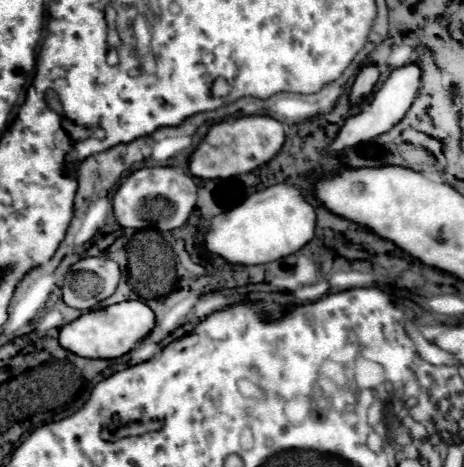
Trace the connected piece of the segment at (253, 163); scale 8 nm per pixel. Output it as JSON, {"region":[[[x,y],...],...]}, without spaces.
{"region":[[[242,116],[210,126],[204,140],[192,152],[186,174],[196,178],[232,178],[266,164],[284,144],[284,126],[270,116]]]}

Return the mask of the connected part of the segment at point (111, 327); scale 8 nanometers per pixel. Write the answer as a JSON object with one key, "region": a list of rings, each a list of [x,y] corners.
{"region":[[[128,300],[106,310],[92,310],[76,318],[74,322],[66,324],[60,330],[60,344],[62,348],[82,356],[82,358],[120,358],[128,354],[132,348],[142,344],[142,340],[154,330],[156,316],[142,300]]]}

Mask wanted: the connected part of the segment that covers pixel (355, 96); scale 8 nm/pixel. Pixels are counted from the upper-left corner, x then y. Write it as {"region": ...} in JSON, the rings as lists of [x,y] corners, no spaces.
{"region":[[[374,64],[364,66],[364,68],[358,72],[354,86],[350,88],[350,102],[358,102],[358,100],[362,100],[364,96],[372,94],[372,88],[374,88],[374,84],[378,82],[378,76],[380,76],[378,66],[374,66]]]}

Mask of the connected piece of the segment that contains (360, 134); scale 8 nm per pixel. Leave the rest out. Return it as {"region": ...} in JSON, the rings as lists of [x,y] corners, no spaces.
{"region":[[[406,64],[402,68],[392,70],[390,76],[386,78],[386,82],[382,84],[382,88],[372,94],[370,104],[366,104],[358,114],[354,114],[346,120],[346,124],[342,126],[338,138],[330,144],[328,152],[342,152],[344,148],[352,148],[360,142],[368,142],[368,140],[376,138],[378,134],[388,132],[396,122],[402,120],[404,112],[414,102],[414,98],[418,94],[418,88],[420,88],[420,82],[422,82],[422,70],[420,70],[418,64]]]}

